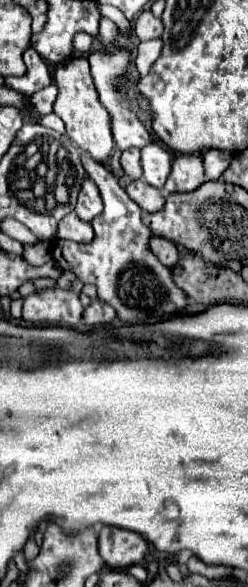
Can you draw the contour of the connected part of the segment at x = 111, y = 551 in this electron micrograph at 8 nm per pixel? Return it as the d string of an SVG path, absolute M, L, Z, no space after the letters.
M104 525L98 531L98 549L108 567L126 569L144 559L148 543L134 531Z

